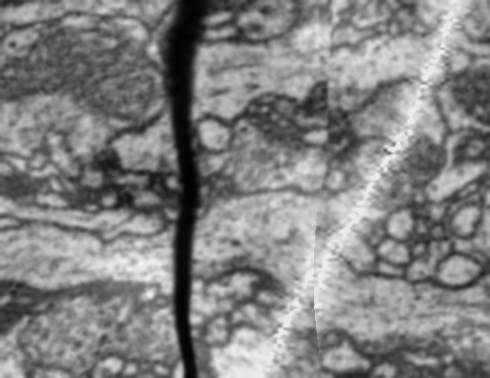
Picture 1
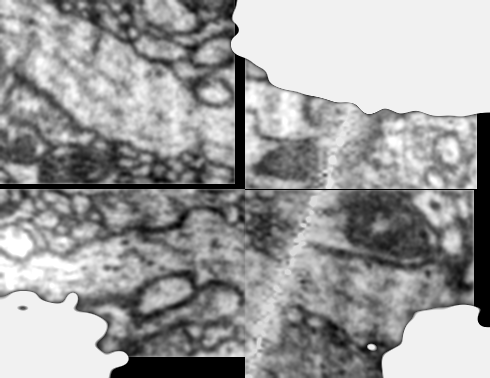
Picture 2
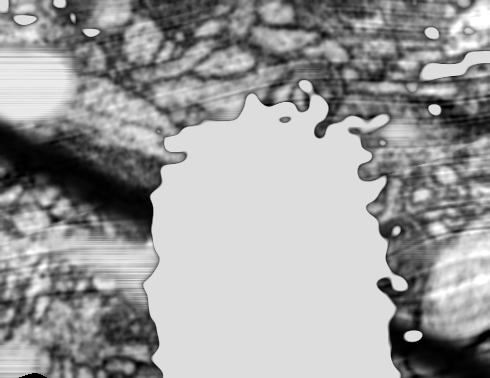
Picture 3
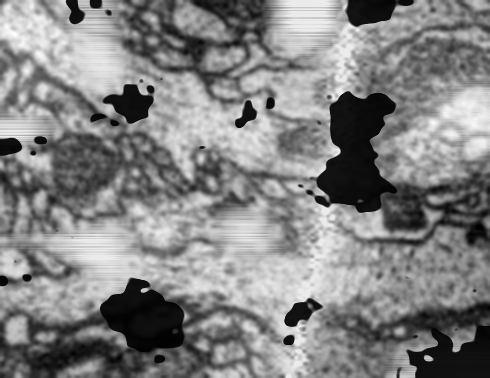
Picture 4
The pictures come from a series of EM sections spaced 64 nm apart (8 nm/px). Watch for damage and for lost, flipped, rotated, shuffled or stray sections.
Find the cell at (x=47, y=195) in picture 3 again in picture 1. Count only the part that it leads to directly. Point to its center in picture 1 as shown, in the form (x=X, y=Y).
(x=395, y=253)

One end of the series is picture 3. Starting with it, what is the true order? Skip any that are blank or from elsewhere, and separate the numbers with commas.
3, 2, 4, 1

